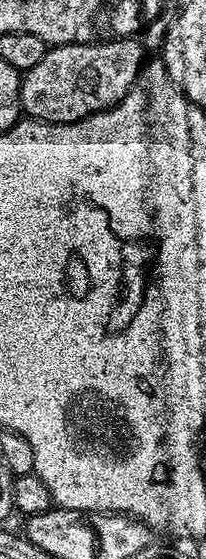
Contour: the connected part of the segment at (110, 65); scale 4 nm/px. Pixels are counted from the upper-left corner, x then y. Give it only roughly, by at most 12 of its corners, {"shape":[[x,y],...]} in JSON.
{"shape":[[138,37],[47,48],[22,73],[23,114],[63,125],[110,109],[161,50]]}

